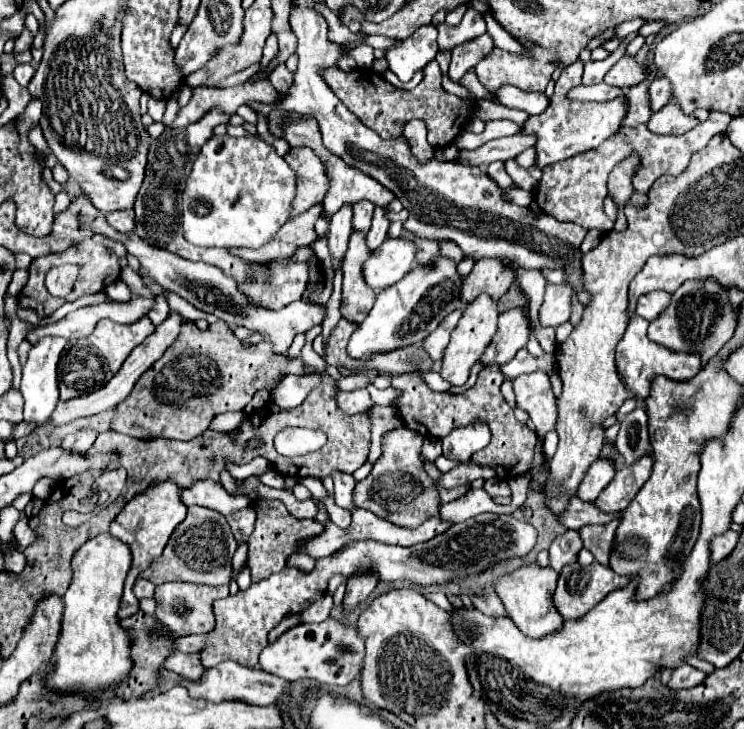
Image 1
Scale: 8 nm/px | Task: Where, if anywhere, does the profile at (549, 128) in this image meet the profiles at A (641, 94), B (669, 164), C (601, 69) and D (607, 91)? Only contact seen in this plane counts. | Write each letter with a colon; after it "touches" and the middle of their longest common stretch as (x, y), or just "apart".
A: touches (627, 108)
B: touches (582, 152)
C: touches (582, 74)
D: touches (589, 101)

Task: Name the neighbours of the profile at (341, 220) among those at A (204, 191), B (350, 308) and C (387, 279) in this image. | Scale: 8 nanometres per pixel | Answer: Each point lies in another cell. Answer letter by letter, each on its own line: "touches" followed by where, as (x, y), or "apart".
A: apart
B: touches (347, 246)
C: apart

